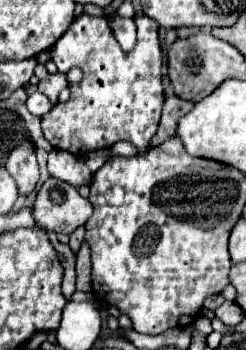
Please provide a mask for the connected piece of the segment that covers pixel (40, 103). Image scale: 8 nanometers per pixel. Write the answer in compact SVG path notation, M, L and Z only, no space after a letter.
M40 92L30 94L26 106L28 106L28 110L30 110L34 116L44 116L44 114L50 112L50 102L48 102L48 98L46 98L44 94L40 94Z

